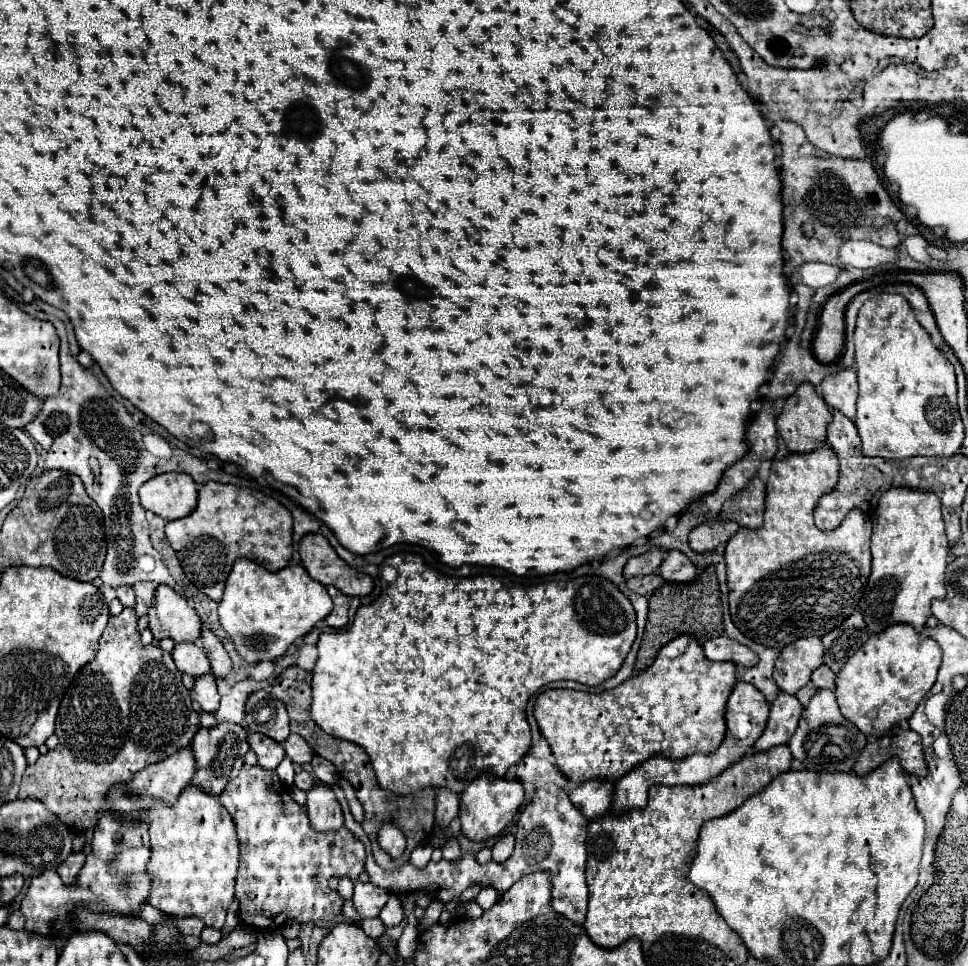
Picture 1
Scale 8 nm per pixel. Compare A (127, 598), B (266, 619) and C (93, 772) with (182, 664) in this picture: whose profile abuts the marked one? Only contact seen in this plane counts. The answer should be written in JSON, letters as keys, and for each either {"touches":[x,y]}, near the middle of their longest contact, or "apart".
{"A":"apart","B":"apart","C":{"touches":[175,664]}}

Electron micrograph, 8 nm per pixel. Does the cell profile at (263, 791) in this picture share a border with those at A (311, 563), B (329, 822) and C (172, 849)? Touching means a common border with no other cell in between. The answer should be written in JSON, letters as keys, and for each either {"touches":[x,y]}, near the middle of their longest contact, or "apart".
{"A":"apart","B":{"touches":[315,828]},"C":{"touches":[237,842]}}

